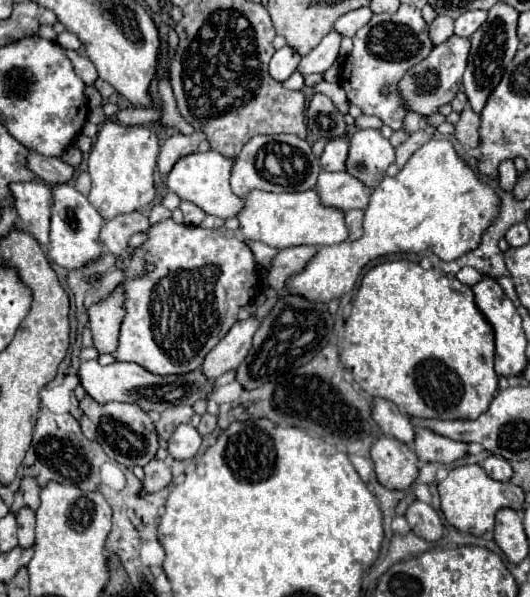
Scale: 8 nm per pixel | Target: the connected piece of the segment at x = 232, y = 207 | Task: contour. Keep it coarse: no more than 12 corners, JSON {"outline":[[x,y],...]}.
{"outline":[[183,156],[165,186],[205,214],[233,218],[245,206],[229,188],[235,156]]}

